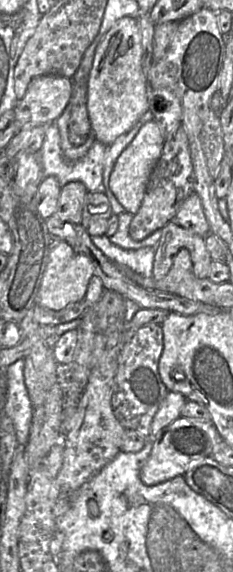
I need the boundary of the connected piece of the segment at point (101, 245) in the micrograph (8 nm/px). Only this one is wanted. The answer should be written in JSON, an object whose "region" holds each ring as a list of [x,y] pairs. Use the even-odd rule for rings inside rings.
{"region":[[[105,235],[90,236],[90,239],[94,246],[114,264],[126,266],[144,277],[152,277],[154,247],[126,250],[112,244]]]}

